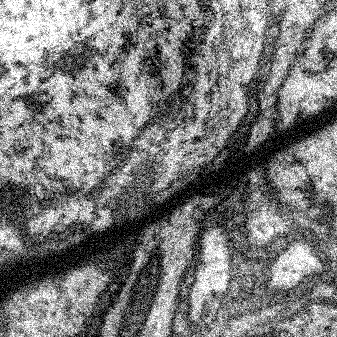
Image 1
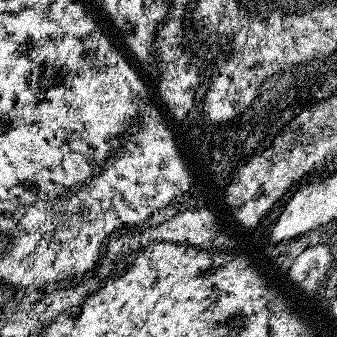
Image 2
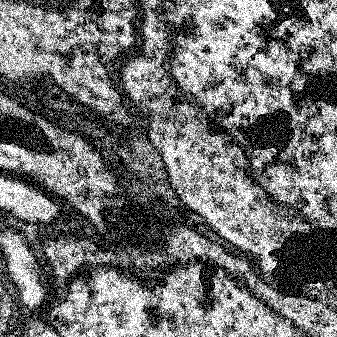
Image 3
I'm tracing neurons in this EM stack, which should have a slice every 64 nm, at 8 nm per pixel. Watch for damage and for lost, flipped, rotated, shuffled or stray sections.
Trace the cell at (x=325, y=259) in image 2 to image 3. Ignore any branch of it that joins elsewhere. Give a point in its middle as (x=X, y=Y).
(x=22, y=267)

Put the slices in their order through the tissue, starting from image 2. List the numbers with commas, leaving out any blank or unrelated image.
2, 3, 1

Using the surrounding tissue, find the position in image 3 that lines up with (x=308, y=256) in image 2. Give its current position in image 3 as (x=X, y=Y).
(x=12, y=232)

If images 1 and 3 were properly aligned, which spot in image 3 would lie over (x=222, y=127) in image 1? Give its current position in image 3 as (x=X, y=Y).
(x=227, y=219)

